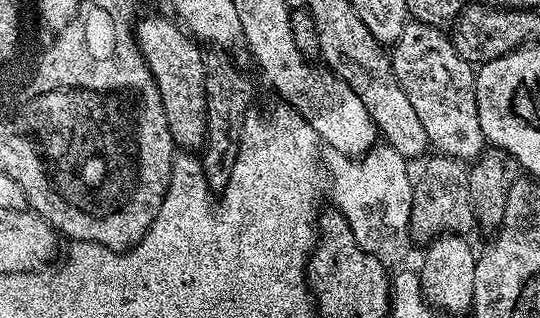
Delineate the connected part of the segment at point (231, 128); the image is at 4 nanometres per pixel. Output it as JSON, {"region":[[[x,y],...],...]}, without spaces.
{"region":[[[212,48],[204,56],[206,128],[208,131],[202,147],[202,165],[204,167],[204,178],[208,182],[208,189],[213,192],[224,190],[234,172],[234,160],[238,160],[242,124],[253,105],[252,82],[248,79],[247,72],[228,54],[231,53],[220,48]]]}

